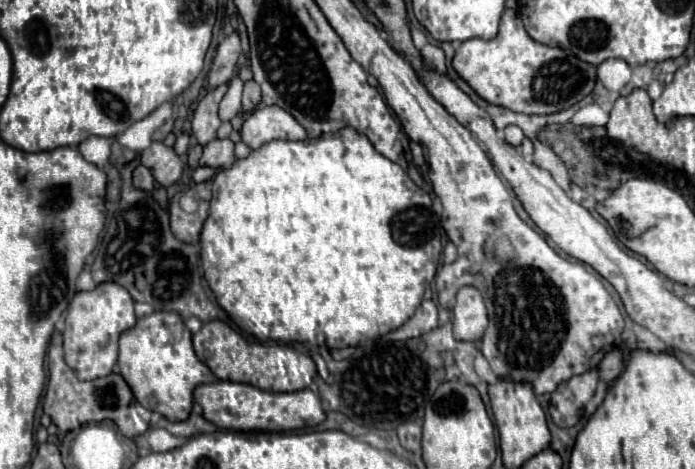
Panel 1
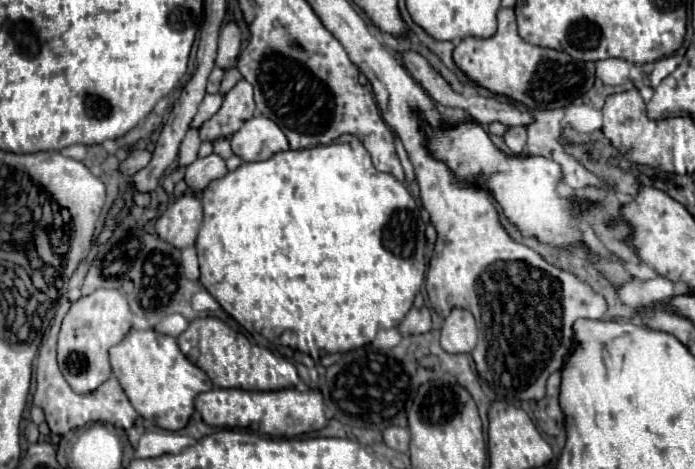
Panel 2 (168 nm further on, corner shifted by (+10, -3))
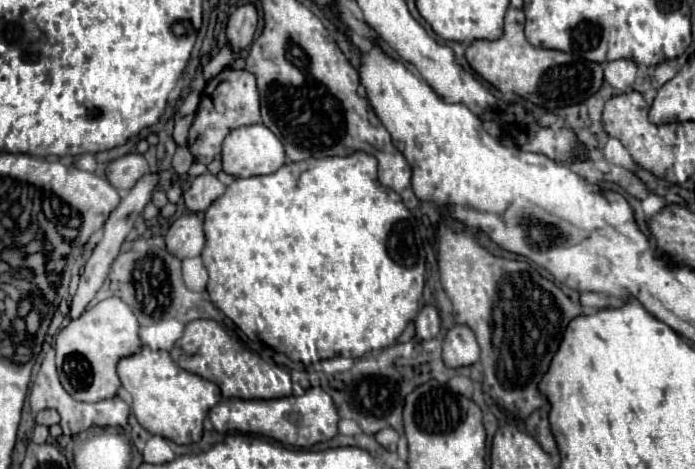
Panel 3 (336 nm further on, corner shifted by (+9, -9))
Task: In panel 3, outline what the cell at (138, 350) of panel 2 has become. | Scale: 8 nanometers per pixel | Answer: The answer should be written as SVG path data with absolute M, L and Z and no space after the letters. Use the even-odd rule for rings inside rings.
M142 346L136 354L120 358L118 378L132 396L132 412L150 434L164 436L176 444L192 444L202 438L202 422L208 410L220 402L222 394L214 382L182 370L166 350Z

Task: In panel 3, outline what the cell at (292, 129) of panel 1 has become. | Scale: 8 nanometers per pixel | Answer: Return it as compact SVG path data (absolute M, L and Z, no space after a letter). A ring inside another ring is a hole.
M262 124L242 126L232 130L222 146L222 168L224 172L240 178L248 176L260 176L260 174L272 174L286 162L286 152L282 142Z

